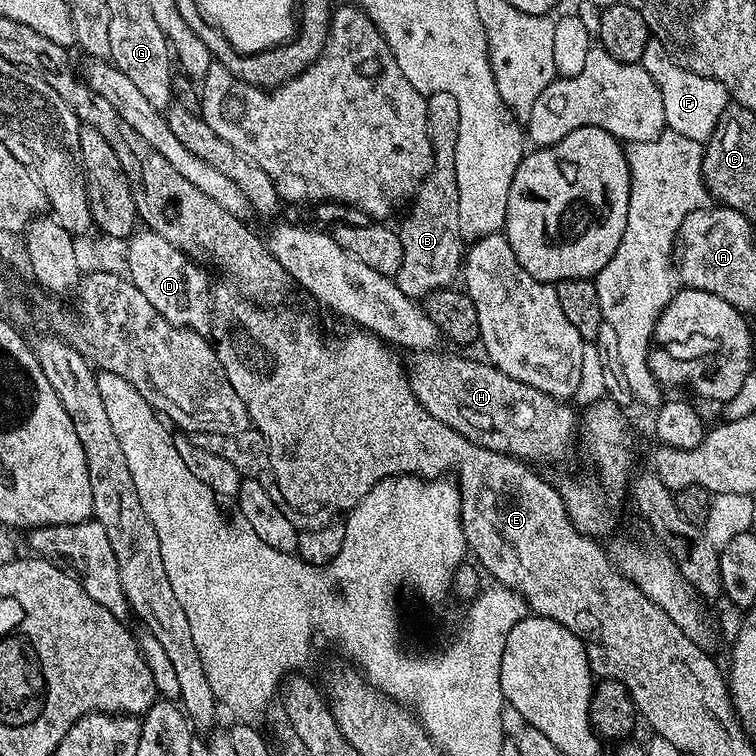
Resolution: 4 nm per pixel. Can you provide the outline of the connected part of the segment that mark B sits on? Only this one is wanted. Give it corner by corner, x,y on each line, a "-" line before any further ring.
433,92
427,97
428,137
432,140
433,162
427,178
410,201
408,217
398,224
402,242
402,266
395,274
402,294
427,298
431,292
451,288
462,272
462,237
459,232
459,194
455,181
454,150
460,137
458,102
449,92

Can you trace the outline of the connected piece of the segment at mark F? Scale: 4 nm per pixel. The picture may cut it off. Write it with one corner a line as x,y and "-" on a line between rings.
655,38
649,39
648,45
645,46
642,63
662,94
662,110
666,110
666,128
677,131
685,138
706,142
714,126
718,126
722,110
726,110
730,103
730,93
726,86
717,80
694,74
689,68
679,64
665,48
664,43

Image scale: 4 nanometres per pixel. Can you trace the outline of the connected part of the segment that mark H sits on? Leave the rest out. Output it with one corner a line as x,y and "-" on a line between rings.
444,351
413,352
410,356
412,361
406,364
410,390
414,390
420,405
434,414
438,422
450,426
478,448
515,456
517,460
536,466
540,466
543,460
567,458
576,440
576,420
578,424
578,416
572,413
571,403
555,400
550,394
542,394
542,390
534,390
534,386
526,386
526,382
510,378
510,374
502,374
502,370
495,368
487,359
471,360
468,356
455,356

